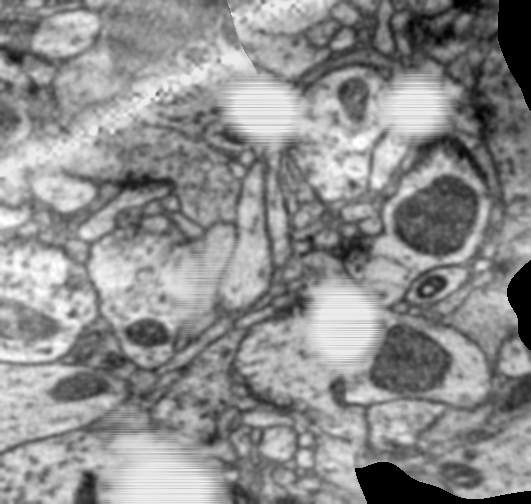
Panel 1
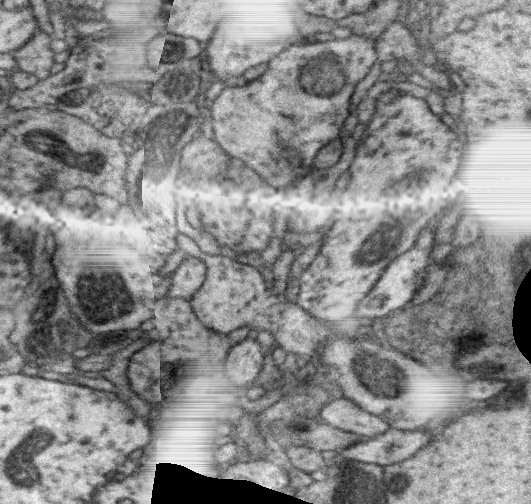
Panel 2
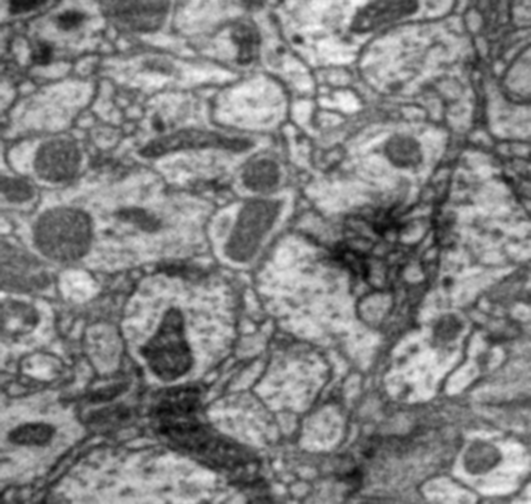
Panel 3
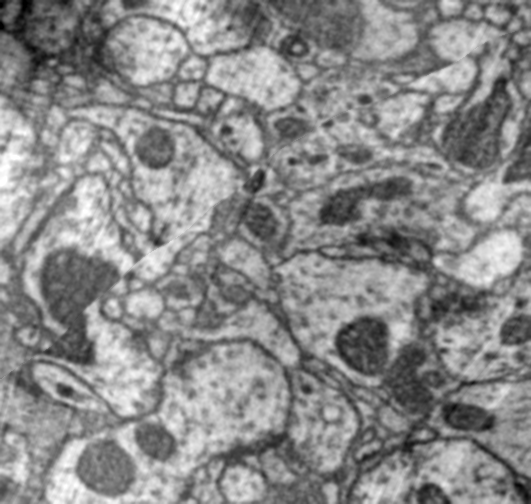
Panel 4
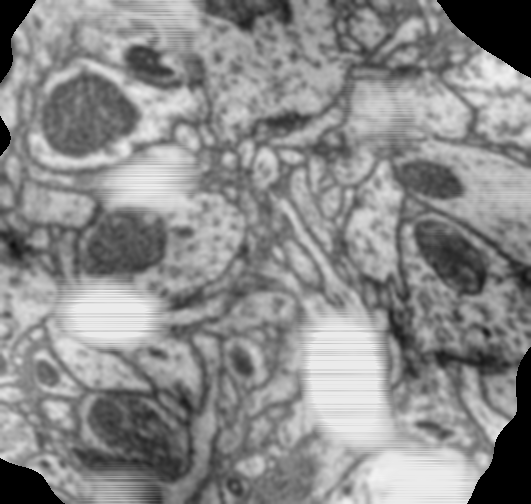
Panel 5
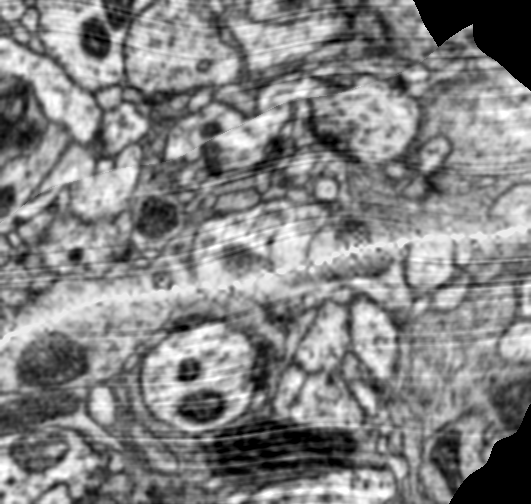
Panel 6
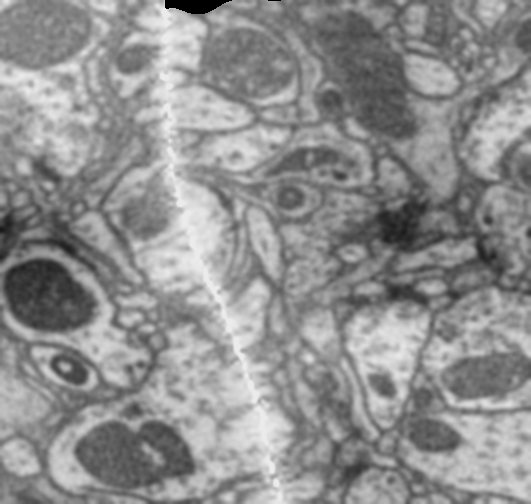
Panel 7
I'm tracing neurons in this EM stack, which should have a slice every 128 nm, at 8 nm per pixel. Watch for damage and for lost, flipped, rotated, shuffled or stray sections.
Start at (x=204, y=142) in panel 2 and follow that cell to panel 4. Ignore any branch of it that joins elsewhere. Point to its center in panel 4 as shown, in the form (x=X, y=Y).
(x=234, y=252)

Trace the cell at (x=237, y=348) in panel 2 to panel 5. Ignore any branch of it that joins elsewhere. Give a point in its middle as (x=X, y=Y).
(x=365, y=24)

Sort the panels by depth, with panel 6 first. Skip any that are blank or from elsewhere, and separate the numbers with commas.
6, 3, 2, 4, 1, 7, 5

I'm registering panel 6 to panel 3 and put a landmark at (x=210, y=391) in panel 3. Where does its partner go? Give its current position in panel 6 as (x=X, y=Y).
(x=278, y=400)

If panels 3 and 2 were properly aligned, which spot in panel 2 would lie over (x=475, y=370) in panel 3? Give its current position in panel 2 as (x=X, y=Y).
(x=385, y=299)

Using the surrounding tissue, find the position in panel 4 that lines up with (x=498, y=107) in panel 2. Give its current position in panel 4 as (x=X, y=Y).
(x=3, y=198)

